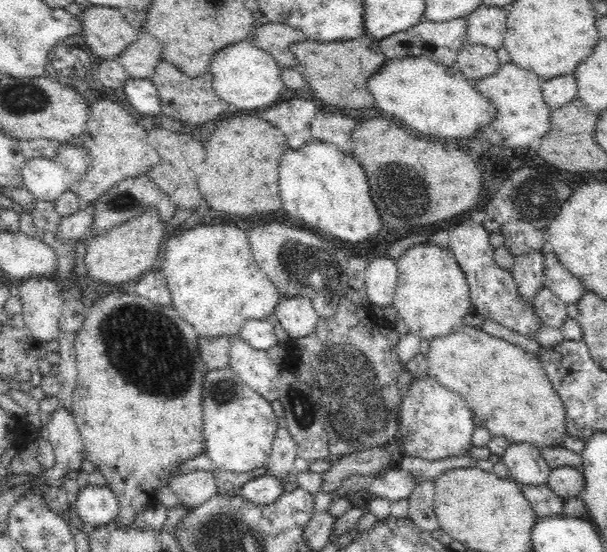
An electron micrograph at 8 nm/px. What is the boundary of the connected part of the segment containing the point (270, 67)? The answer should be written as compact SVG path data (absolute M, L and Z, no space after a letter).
M247 39L218 50L208 64L208 73L213 77L215 94L221 99L238 106L239 110L253 113L256 109L264 110L274 105L285 90L281 80L279 63L265 50L261 50Z

